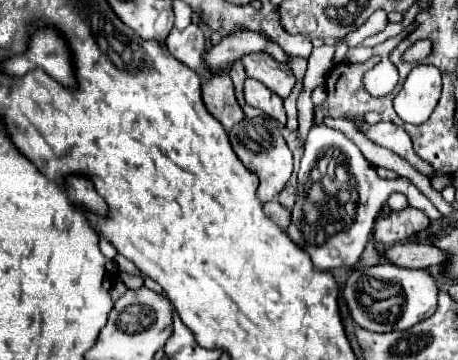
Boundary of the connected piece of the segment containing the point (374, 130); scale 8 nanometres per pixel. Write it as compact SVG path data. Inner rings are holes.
M382 121L378 125L364 123L362 133L366 137L370 137L374 143L398 153L400 157L404 157L412 165L412 157L414 157L412 141L410 141L410 135L402 127L398 127L394 123L386 123L386 121Z

